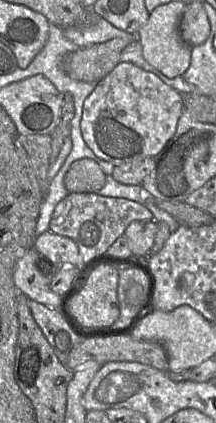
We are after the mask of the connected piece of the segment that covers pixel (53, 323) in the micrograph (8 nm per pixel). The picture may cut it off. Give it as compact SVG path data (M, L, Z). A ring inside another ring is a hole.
M30 299L28 305L56 356L62 363L66 364L70 352L79 346L84 339L71 328L58 308L52 308Z

